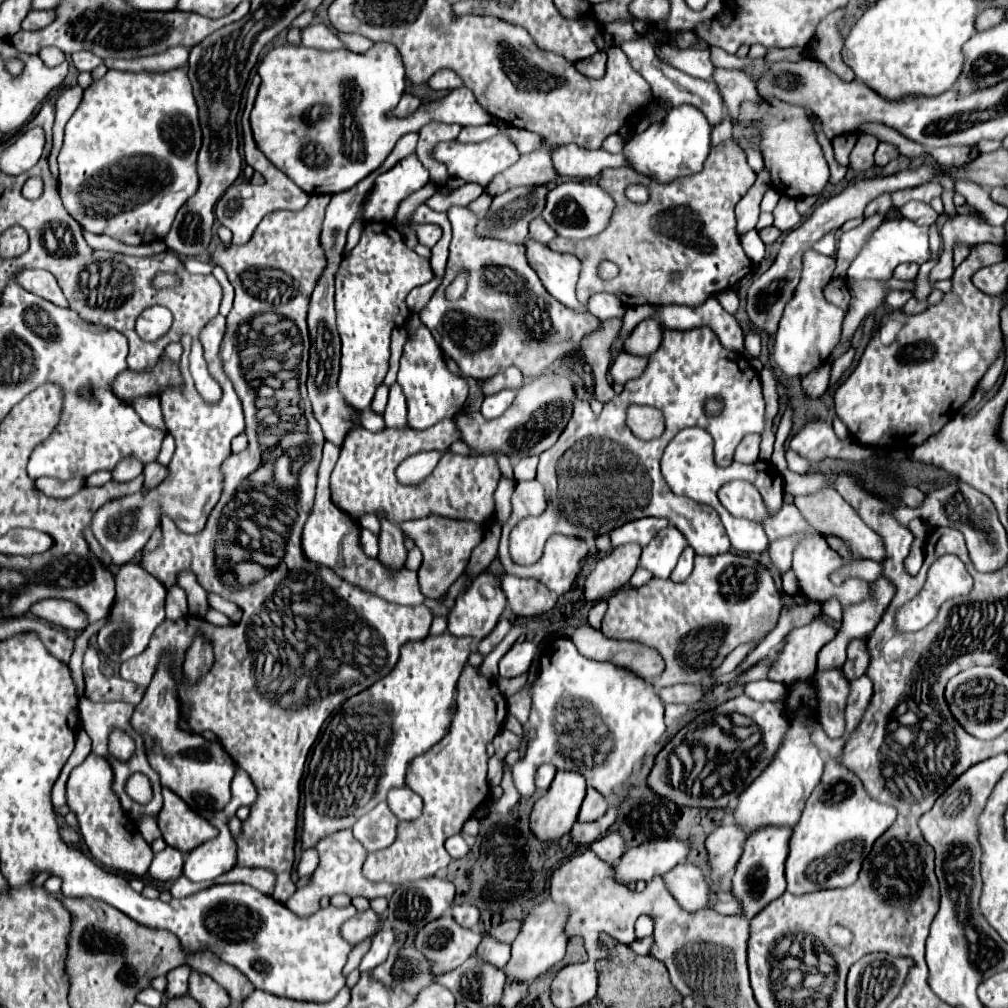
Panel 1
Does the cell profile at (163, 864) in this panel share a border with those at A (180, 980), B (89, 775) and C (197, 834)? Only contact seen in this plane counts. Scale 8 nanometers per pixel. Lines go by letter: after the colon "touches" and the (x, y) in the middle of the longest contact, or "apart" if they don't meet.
A: apart
B: touches (150, 862)
C: touches (176, 848)

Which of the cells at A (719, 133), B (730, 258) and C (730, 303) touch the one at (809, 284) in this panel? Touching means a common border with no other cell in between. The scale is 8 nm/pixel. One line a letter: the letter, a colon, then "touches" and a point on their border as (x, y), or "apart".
A: apart
B: apart
C: apart

